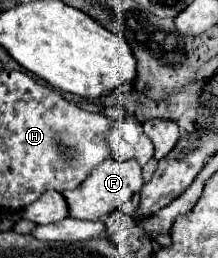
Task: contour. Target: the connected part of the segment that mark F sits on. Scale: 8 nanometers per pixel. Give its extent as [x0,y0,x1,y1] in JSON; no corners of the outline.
[62,157,144,221]

